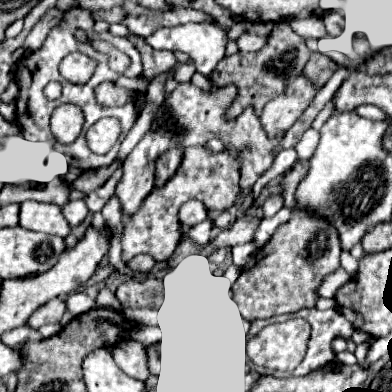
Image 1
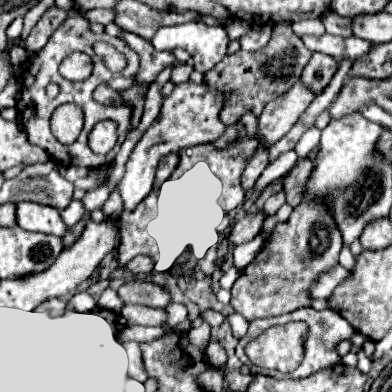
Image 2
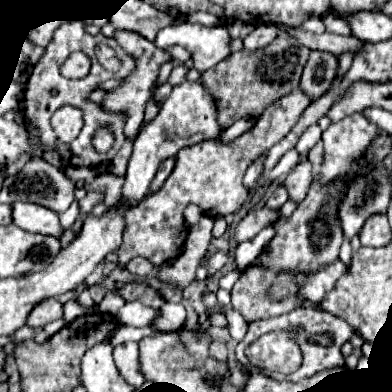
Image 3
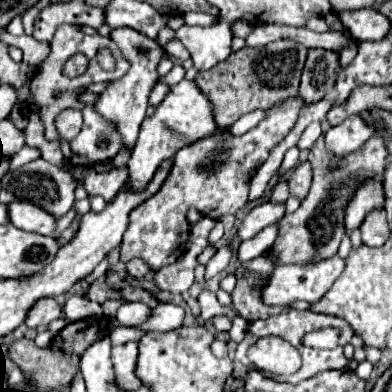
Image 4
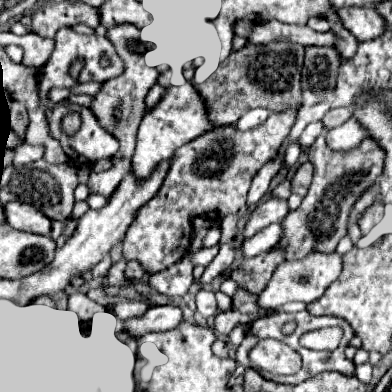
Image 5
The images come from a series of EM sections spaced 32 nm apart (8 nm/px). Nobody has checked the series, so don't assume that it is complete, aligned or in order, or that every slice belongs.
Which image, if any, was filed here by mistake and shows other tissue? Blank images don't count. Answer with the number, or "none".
none

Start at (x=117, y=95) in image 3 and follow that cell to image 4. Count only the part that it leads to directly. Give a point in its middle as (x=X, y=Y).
(x=124, y=104)

